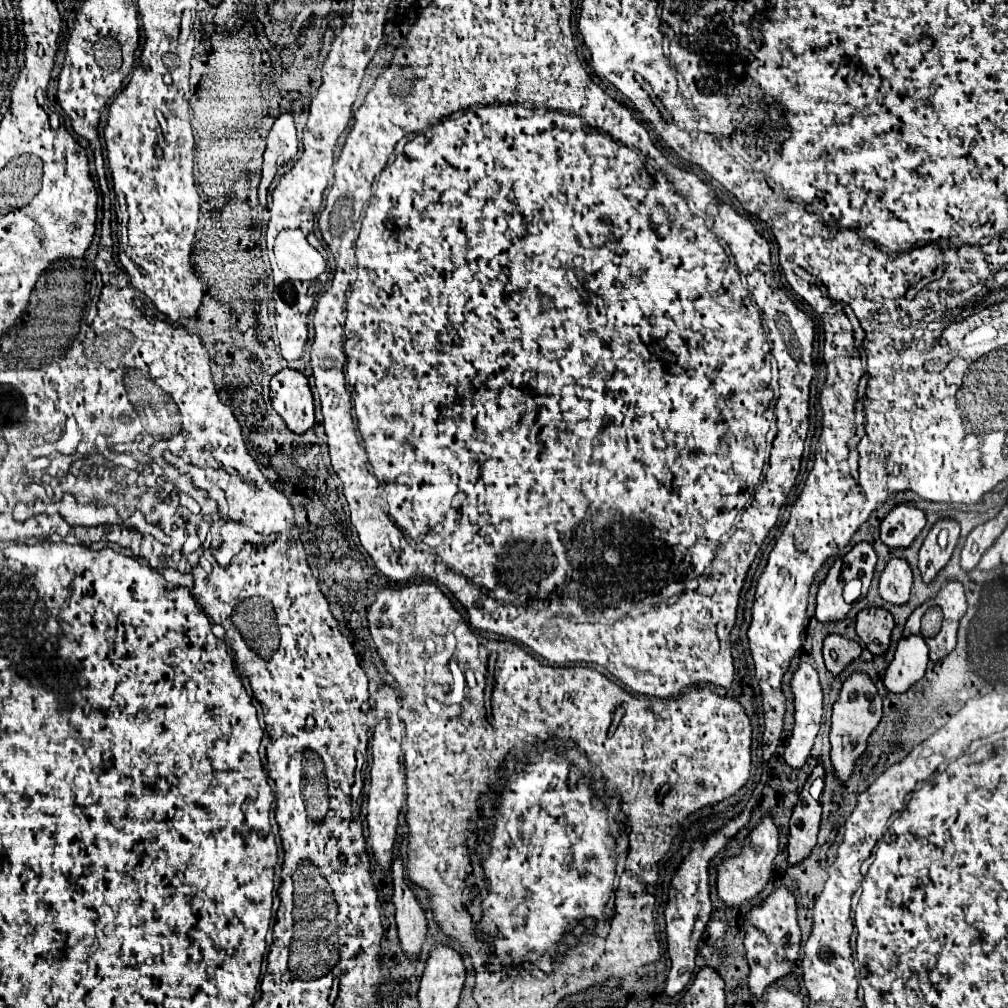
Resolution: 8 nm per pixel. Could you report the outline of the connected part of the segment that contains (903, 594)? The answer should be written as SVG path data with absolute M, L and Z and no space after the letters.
M893 558L879 578L879 594L885 602L901 606L907 604L911 594L913 574L909 564L903 558Z

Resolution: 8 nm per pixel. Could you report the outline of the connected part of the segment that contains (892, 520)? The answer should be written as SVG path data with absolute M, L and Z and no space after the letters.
M911 504L891 510L881 522L881 542L889 548L909 548L925 526L925 514Z

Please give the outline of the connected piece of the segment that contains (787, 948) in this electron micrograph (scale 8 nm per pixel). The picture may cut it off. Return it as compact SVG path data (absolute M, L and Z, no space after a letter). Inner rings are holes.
M787 888L775 890L763 906L753 908L745 916L745 950L747 950L747 960L751 966L749 972L749 990L751 994L761 1000L761 996L767 992L769 986L773 986L777 980L787 976L793 968L795 962L801 956L801 930L797 924L797 914L795 914L795 898Z

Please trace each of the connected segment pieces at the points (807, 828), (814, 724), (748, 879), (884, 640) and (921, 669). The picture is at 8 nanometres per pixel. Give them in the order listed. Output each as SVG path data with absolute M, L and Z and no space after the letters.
M809 786L801 790L799 802L791 816L787 862L797 866L809 858L811 850L817 844L817 832L821 824L821 804L809 794Z
M801 664L799 670L795 672L793 680L791 680L791 688L793 688L793 696L795 696L795 728L793 728L793 736L789 738L787 746L785 746L785 764L793 770L801 770L803 764L807 762L815 736L819 732L819 724L821 724L821 716L823 716L823 690L819 684L819 674L811 664Z
M765 816L761 820L761 824L753 830L753 840L749 842L749 846L745 846L739 856L729 858L719 866L719 870L717 870L717 892L719 892L719 898L729 908L741 908L743 904L747 904L751 898L755 898L765 888L765 884L773 876L773 860L779 852L777 846L779 846L777 828L775 828L771 816Z
M865 608L857 614L857 636L873 656L887 652L893 626L893 616L883 608Z
M921 636L903 638L897 646L895 658L885 674L885 690L891 694L905 694L911 686L915 686L927 670L927 644Z

